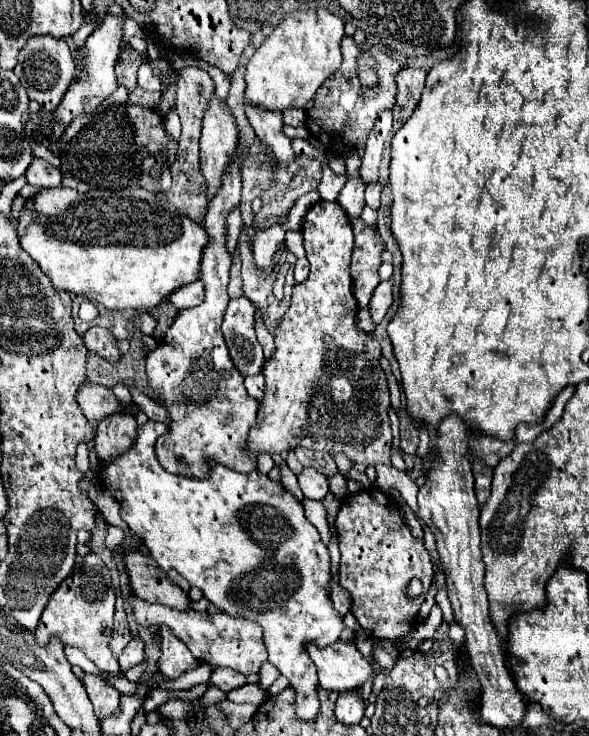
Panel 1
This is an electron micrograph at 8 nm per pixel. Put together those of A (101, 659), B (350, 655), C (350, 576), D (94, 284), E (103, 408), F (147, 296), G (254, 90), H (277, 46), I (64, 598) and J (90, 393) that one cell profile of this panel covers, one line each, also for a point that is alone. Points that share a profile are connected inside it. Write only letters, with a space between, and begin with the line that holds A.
A I
B
C
D F
E J
G H

